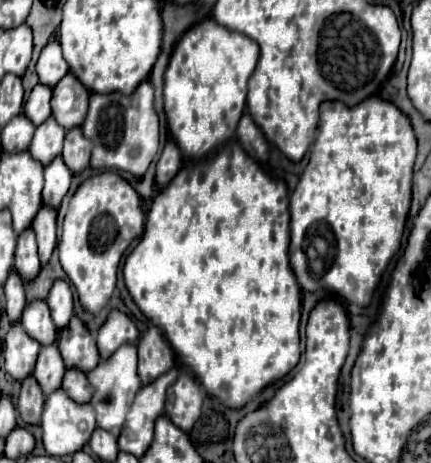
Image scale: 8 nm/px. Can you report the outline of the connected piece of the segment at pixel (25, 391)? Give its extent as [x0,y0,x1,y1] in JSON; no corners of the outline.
[17,375,45,423]

